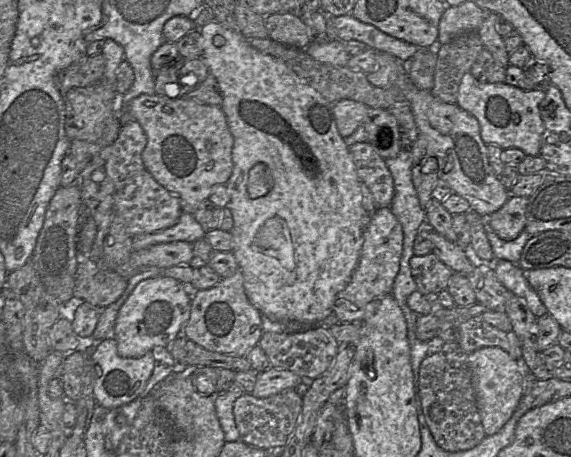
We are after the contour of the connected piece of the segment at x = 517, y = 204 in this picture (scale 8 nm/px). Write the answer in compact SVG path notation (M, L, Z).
M510 195L507 202L489 215L486 223L503 240L512 241L525 230L528 198Z

